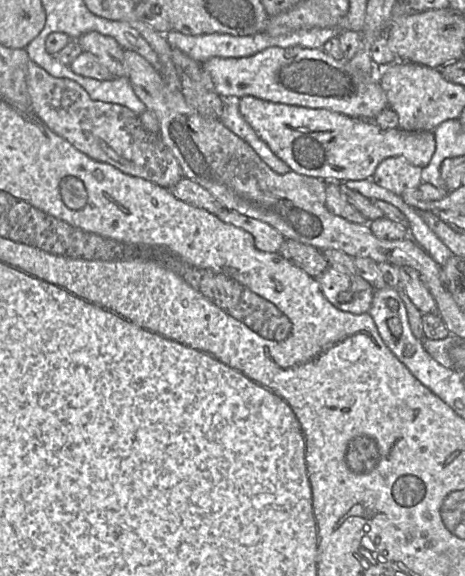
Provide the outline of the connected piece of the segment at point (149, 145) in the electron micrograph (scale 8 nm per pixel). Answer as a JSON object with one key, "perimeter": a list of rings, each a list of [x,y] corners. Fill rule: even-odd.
{"perimeter":[[[31,60],[27,67],[26,84],[31,111],[50,130],[90,158],[166,189],[184,177],[177,159],[164,145],[160,135],[146,131],[139,115],[129,108],[92,100],[87,91],[75,81],[53,77]]]}

